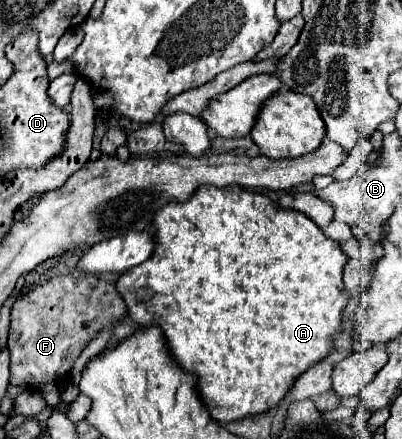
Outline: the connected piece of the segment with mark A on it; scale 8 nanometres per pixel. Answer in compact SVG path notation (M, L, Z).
M201 186L195 190L195 194L185 202L169 202L167 206L159 208L153 216L155 226L155 250L147 258L145 264L127 270L121 274L115 282L117 292L127 304L129 318L139 326L159 326L165 344L169 344L169 354L175 358L175 362L189 374L197 378L197 392L201 402L207 406L209 414L219 422L233 422L241 420L245 416L267 412L269 408L277 406L279 400L287 394L287 390L293 386L295 378L303 374L309 366L317 364L321 358L327 356L331 344L331 336L339 330L343 308L349 302L349 292L343 288L343 266L347 262L347 256L339 248L339 242L329 240L323 230L305 214L297 210L287 210L277 206L267 194L261 192L247 192L241 186L229 186L229 188L215 188L215 186Z

